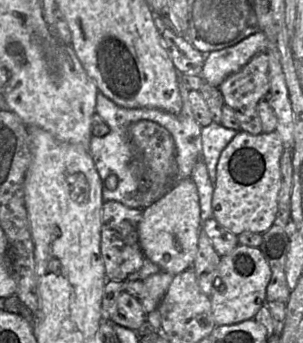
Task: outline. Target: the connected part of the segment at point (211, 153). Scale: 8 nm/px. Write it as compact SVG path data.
M215 122L202 128L202 159L206 164L211 182L216 180L216 168L219 157L238 131L228 129Z

